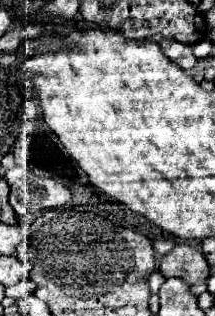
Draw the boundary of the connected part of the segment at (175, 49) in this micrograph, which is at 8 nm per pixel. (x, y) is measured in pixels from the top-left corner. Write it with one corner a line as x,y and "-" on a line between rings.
165,41
167,45
161,45
161,49
163,49
163,53
173,61
173,59
177,59
177,57
181,57
181,51
185,49
187,51
187,47
189,47
189,51
191,51
191,45
183,45
183,43
177,43
177,41

